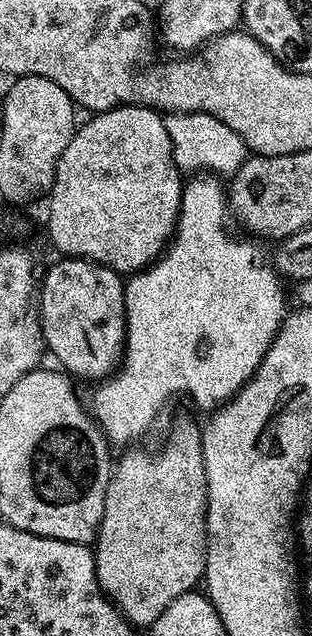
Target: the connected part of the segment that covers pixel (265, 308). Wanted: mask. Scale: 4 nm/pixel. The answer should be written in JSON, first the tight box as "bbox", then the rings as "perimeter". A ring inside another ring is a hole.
{"bbox":[89,171,289,446],"perimeter":[[[203,171],[198,175],[192,176],[183,186],[183,198],[179,208],[179,221],[175,224],[174,234],[163,253],[156,259],[152,265],[139,270],[138,273],[128,276],[125,281],[123,294],[125,295],[125,319],[127,320],[127,340],[123,346],[123,360],[118,369],[110,377],[100,380],[99,385],[89,397],[89,412],[99,423],[103,434],[107,436],[108,442],[112,446],[127,445],[130,441],[139,441],[155,425],[155,420],[159,417],[159,412],[170,403],[174,397],[188,397],[199,409],[214,411],[220,405],[231,400],[243,384],[255,374],[259,364],[265,359],[277,331],[283,326],[283,318],[289,312],[287,306],[287,297],[283,294],[284,282],[275,271],[274,264],[263,254],[262,244],[256,243],[250,236],[234,237],[231,229],[227,226],[229,222],[229,193],[218,176],[210,172]]]}

